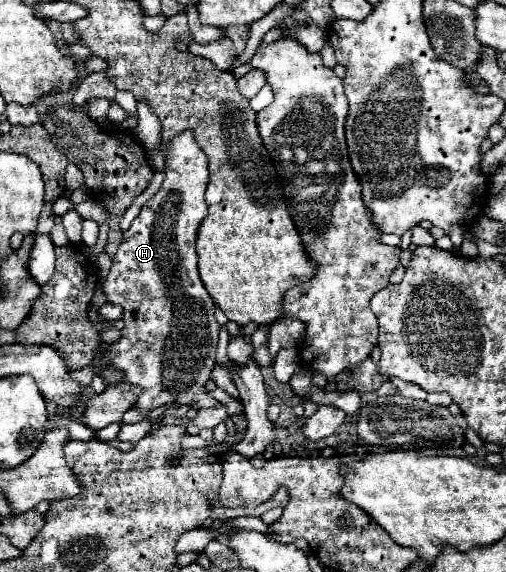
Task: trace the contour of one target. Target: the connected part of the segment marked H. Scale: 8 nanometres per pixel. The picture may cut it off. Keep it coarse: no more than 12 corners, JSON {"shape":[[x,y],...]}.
{"shape":[[133,137],[167,157],[99,285],[123,309],[93,369],[141,387],[147,417],[217,405],[205,383],[221,327],[199,277],[207,157]]}

